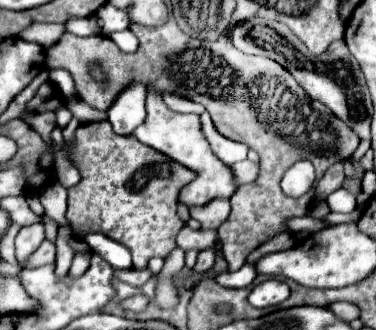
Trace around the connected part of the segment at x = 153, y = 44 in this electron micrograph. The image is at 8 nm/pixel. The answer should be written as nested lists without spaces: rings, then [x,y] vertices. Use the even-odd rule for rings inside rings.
[[[172,16],[160,28],[140,28],[138,24],[130,24],[130,30],[140,40],[140,46],[138,46],[138,50],[134,54],[126,54],[126,52],[118,50],[114,42],[105,42],[105,37],[101,34],[80,37],[66,32],[54,46],[50,46],[46,50],[46,62],[44,64],[46,64],[48,70],[56,70],[56,68],[68,70],[72,74],[72,80],[74,80],[74,86],[76,86],[76,96],[80,100],[84,100],[88,106],[96,108],[96,110],[106,110],[112,104],[112,100],[116,98],[116,92],[120,92],[120,88],[124,88],[128,84],[128,80],[134,80],[134,78],[142,80],[144,84],[152,84],[160,92],[168,90],[168,92],[174,92],[178,96],[200,102],[200,104],[204,104],[204,108],[212,116],[212,122],[214,122],[216,130],[222,136],[226,136],[226,138],[230,138],[234,142],[242,142],[248,148],[258,152],[258,156],[260,156],[260,174],[258,174],[258,178],[252,184],[240,186],[236,190],[236,194],[232,196],[232,212],[230,212],[228,220],[224,220],[224,224],[218,228],[218,238],[222,242],[222,250],[240,248],[240,244],[262,244],[264,240],[268,240],[274,234],[284,230],[284,220],[286,218],[304,216],[306,208],[312,202],[312,192],[304,194],[302,198],[288,198],[280,190],[280,178],[292,164],[296,164],[298,160],[316,162],[316,178],[320,180],[322,174],[334,162],[348,160],[348,156],[352,156],[352,152],[358,148],[360,140],[346,124],[332,124],[332,128],[328,128],[326,116],[322,116],[322,114],[318,114],[316,110],[310,108],[312,98],[298,86],[298,82],[290,74],[286,74],[286,70],[280,64],[276,64],[270,58],[248,56],[248,54],[240,52],[238,48],[234,48],[228,34],[224,34],[216,42],[196,40],[196,38],[186,36],[176,26]],[[90,66],[98,66],[102,70],[102,74],[104,74],[102,82],[94,80],[94,76],[90,74]],[[278,132],[298,132],[298,144],[296,146],[302,146],[302,148],[296,148],[294,144],[288,144],[288,140],[284,140],[284,136],[280,136]],[[308,148],[310,150],[332,148],[332,152],[308,152]]]

